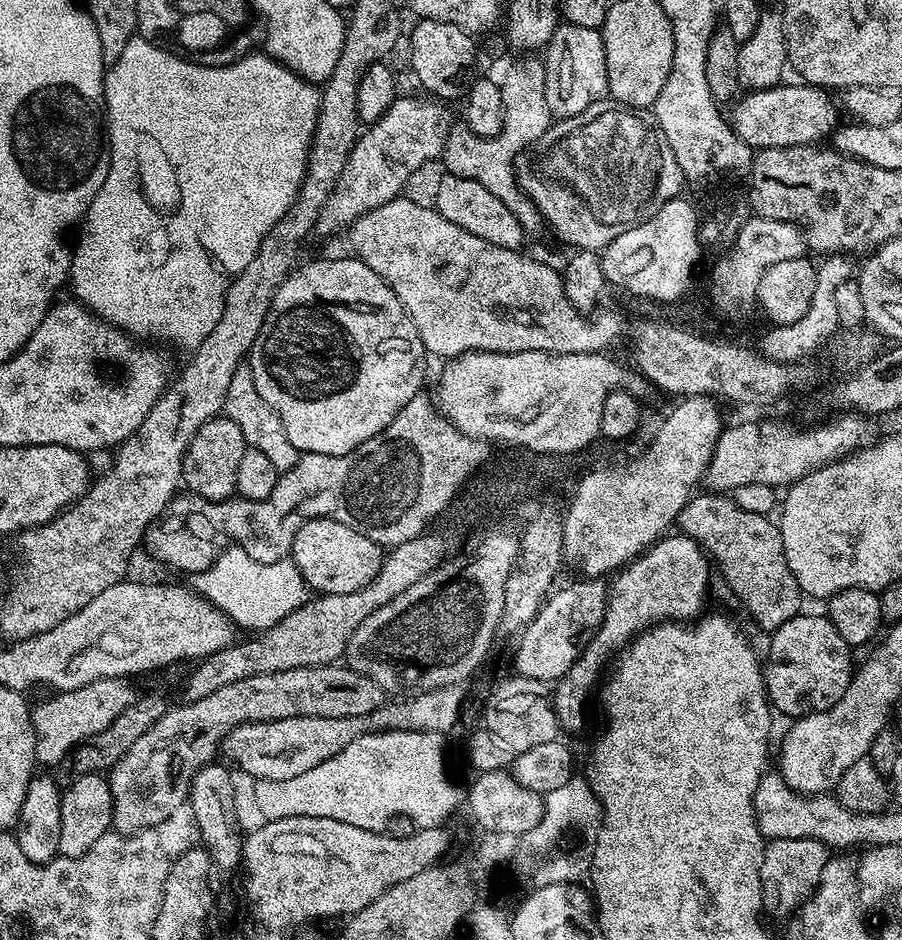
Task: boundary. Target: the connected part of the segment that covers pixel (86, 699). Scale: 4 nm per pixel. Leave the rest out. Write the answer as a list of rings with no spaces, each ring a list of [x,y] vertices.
[[[124,678],[115,680],[95,680],[69,692],[56,692],[49,700],[32,708],[32,725],[34,726],[34,750],[36,751],[37,765],[65,763],[66,757],[73,748],[77,748],[91,736],[96,736],[122,710],[126,710],[138,699],[138,692],[131,688],[129,681]]]

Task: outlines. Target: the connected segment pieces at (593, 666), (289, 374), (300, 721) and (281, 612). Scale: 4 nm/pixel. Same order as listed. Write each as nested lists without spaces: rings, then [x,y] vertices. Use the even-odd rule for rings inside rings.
[[[668,534],[663,538],[657,540],[651,548],[644,549],[644,551],[641,552],[635,560],[624,564],[624,566],[611,577],[611,579],[613,580],[612,584],[610,580],[610,583],[607,585],[608,603],[604,610],[604,621],[600,623],[600,629],[598,629],[595,634],[592,635],[592,640],[589,642],[589,644],[584,645],[584,650],[583,652],[581,652],[580,657],[576,661],[574,661],[571,666],[569,666],[566,672],[560,676],[559,680],[555,681],[553,688],[556,689],[554,689],[553,692],[550,692],[550,707],[555,715],[557,725],[559,725],[559,727],[563,729],[563,731],[565,728],[565,730],[568,732],[576,732],[580,727],[583,726],[584,711],[586,711],[588,708],[588,695],[591,694],[592,687],[594,687],[594,692],[594,689],[597,687],[597,685],[601,683],[602,673],[609,667],[610,661],[613,659],[614,653],[617,651],[617,649],[627,644],[633,636],[643,632],[645,628],[652,627],[653,624],[659,624],[661,622],[688,622],[693,618],[699,617],[701,613],[705,611],[704,595],[706,595],[708,592],[708,564],[710,568],[709,557],[706,555],[704,549],[701,548],[700,545],[696,543],[696,541],[691,540],[689,536],[683,534],[675,534],[676,536],[672,535],[673,534]]]
[[[351,259],[312,260],[309,264],[301,263],[295,270],[289,272],[278,286],[262,322],[262,328],[258,330],[258,336],[252,343],[252,351],[246,357],[246,364],[252,370],[258,394],[262,394],[266,403],[276,411],[286,430],[286,438],[290,438],[290,442],[300,454],[313,452],[337,456],[354,450],[354,446],[362,446],[366,438],[374,438],[374,434],[390,426],[390,422],[400,413],[402,406],[406,406],[406,402],[410,402],[410,398],[414,398],[421,391],[420,363],[423,362],[424,356],[426,357],[426,349],[414,322],[409,318],[408,311],[402,306],[392,287],[382,278],[378,278],[378,274],[374,274],[374,270],[370,270],[370,266],[366,266],[360,259]]]
[[[456,686],[420,690],[417,691],[417,696],[412,696],[401,704],[386,702],[378,710],[354,718],[303,716],[285,720],[267,720],[261,724],[239,724],[224,736],[222,756],[225,756],[223,759],[229,765],[237,764],[246,775],[256,780],[296,778],[308,770],[313,770],[319,763],[325,762],[355,739],[368,733],[414,731],[448,734],[459,718],[460,707],[464,704],[464,696],[460,690]]]
[[[229,546],[205,572],[195,577],[195,591],[224,613],[233,625],[263,630],[282,622],[286,614],[301,608],[309,599],[310,589],[291,559],[278,562],[258,562],[246,550]]]

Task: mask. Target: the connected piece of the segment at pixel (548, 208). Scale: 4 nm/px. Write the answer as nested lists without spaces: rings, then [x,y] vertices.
[[[591,104],[582,114],[557,119],[536,140],[532,160],[516,161],[520,190],[532,197],[553,234],[573,244],[571,247],[576,250],[603,249],[620,231],[649,220],[666,202],[677,199],[681,195],[680,187],[686,184],[678,158],[674,158],[674,150],[670,150],[660,129],[649,121],[648,125],[639,111],[611,107],[600,112],[600,104]]]

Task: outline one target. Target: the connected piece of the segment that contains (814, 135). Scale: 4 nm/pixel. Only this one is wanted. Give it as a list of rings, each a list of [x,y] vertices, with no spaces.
[[[795,82],[796,84],[781,83],[774,88],[763,88],[757,92],[749,91],[747,94],[741,95],[739,99],[731,105],[732,116],[730,112],[730,123],[732,128],[738,134],[738,138],[742,142],[749,144],[752,149],[759,150],[761,148],[789,148],[790,146],[798,146],[806,144],[815,145],[825,136],[831,137],[838,127],[836,121],[836,108],[838,112],[838,104],[831,100],[829,93],[823,88],[818,88],[814,84],[805,84],[803,82]]]

